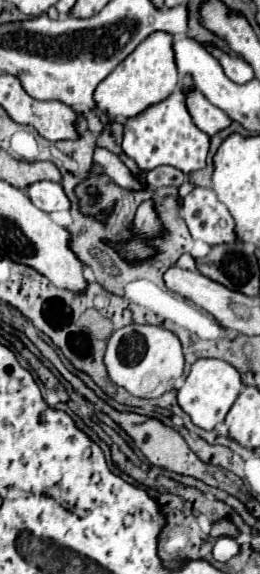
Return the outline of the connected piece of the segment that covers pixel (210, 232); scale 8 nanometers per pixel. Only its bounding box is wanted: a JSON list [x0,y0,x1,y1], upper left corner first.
[180,187,236,245]

